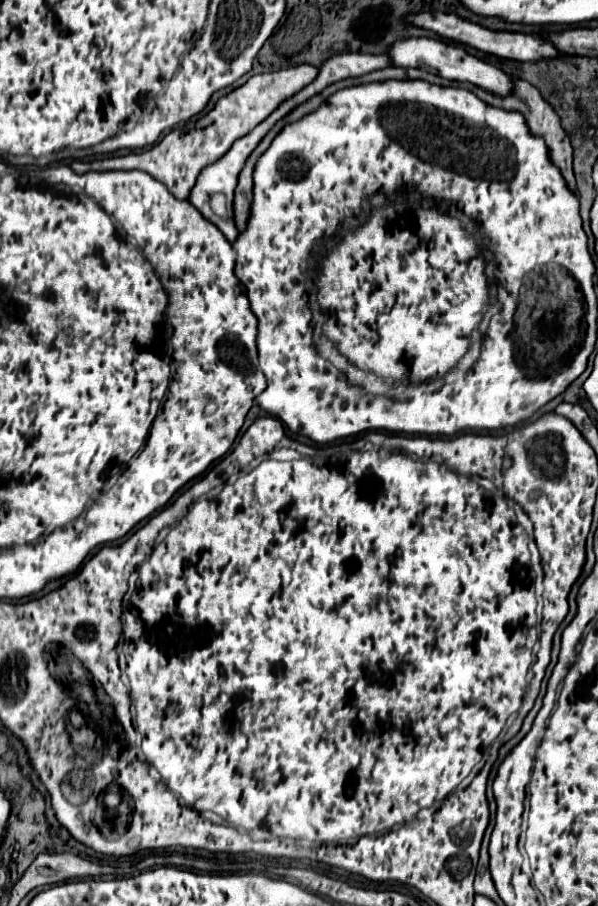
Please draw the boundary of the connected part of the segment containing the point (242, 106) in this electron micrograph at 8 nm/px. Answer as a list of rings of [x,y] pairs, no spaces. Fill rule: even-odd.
[[[299,64],[287,70],[279,70],[279,72],[251,76],[247,84],[219,98],[213,110],[207,112],[203,118],[171,130],[153,148],[141,154],[127,154],[127,156],[117,156],[117,158],[103,158],[103,160],[91,160],[91,162],[77,160],[71,164],[71,168],[77,174],[85,174],[89,170],[143,170],[151,174],[153,178],[157,178],[159,182],[163,182],[165,186],[169,186],[169,192],[175,198],[187,200],[203,168],[207,168],[209,164],[225,156],[225,152],[229,152],[233,142],[239,140],[241,136],[247,136],[249,130],[261,124],[261,120],[265,120],[277,108],[277,104],[297,94],[301,88],[305,88],[305,84],[311,84],[317,78],[317,72],[319,72],[319,66]]]

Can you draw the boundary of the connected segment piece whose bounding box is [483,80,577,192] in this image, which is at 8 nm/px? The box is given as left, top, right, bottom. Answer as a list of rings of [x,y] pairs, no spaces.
[[[515,80],[515,90],[511,96],[507,98],[499,98],[499,96],[493,96],[493,94],[487,94],[483,96],[483,102],[487,102],[489,106],[497,106],[497,108],[503,108],[503,110],[513,110],[513,112],[521,112],[525,116],[525,122],[529,126],[529,132],[533,136],[539,136],[545,140],[547,148],[549,148],[549,160],[553,160],[553,164],[561,170],[569,190],[577,190],[575,188],[575,176],[573,176],[573,168],[571,168],[571,162],[573,162],[573,148],[571,148],[571,142],[569,142],[569,136],[567,132],[561,128],[559,124],[559,118],[555,114],[555,110],[541,98],[539,90],[531,84],[527,84],[525,80]]]

